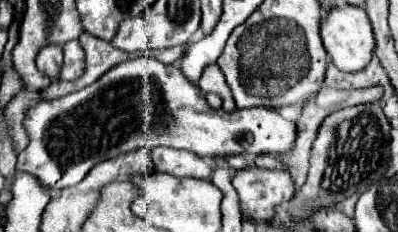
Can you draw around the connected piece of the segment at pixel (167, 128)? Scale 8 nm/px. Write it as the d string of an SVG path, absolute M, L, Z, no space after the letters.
M149 56L113 66L97 82L83 90L71 92L57 100L37 102L27 110L23 126L29 136L29 144L17 156L17 168L21 168L21 172L37 176L37 180L41 180L41 184L45 184L45 188L49 190L75 186L95 164L137 148L169 146L195 152L197 156L259 156L267 152L287 152L295 140L295 124L281 118L277 112L269 112L267 108L247 108L235 110L231 114L227 114L223 108L213 110L209 108L205 96L201 96L199 88L185 80L185 76L181 76L181 68L177 68L177 64L161 64L159 60Z

